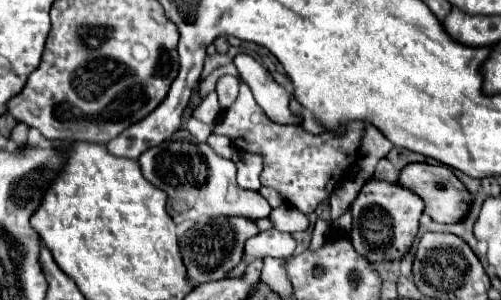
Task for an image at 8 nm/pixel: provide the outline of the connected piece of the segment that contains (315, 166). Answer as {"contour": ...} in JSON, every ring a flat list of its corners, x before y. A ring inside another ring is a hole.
{"contour":[[241,80,237,100,221,114,221,118,213,126,213,132,227,136,241,152,263,154,265,168,261,174,261,184,279,190,285,196,287,204,309,214,315,212,315,208,331,196,331,192,339,184,339,178,345,180,349,168,359,160,357,156,363,128,363,122,347,122,343,134,323,132,321,136,315,136,303,130,303,126,275,124,263,114,249,86]]}

